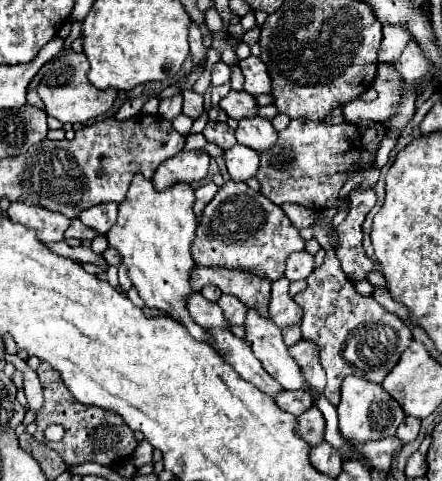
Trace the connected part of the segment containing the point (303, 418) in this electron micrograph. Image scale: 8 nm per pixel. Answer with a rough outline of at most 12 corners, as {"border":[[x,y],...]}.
{"border":[[316,406],[298,416],[296,434],[310,446],[322,442],[324,418]]}

